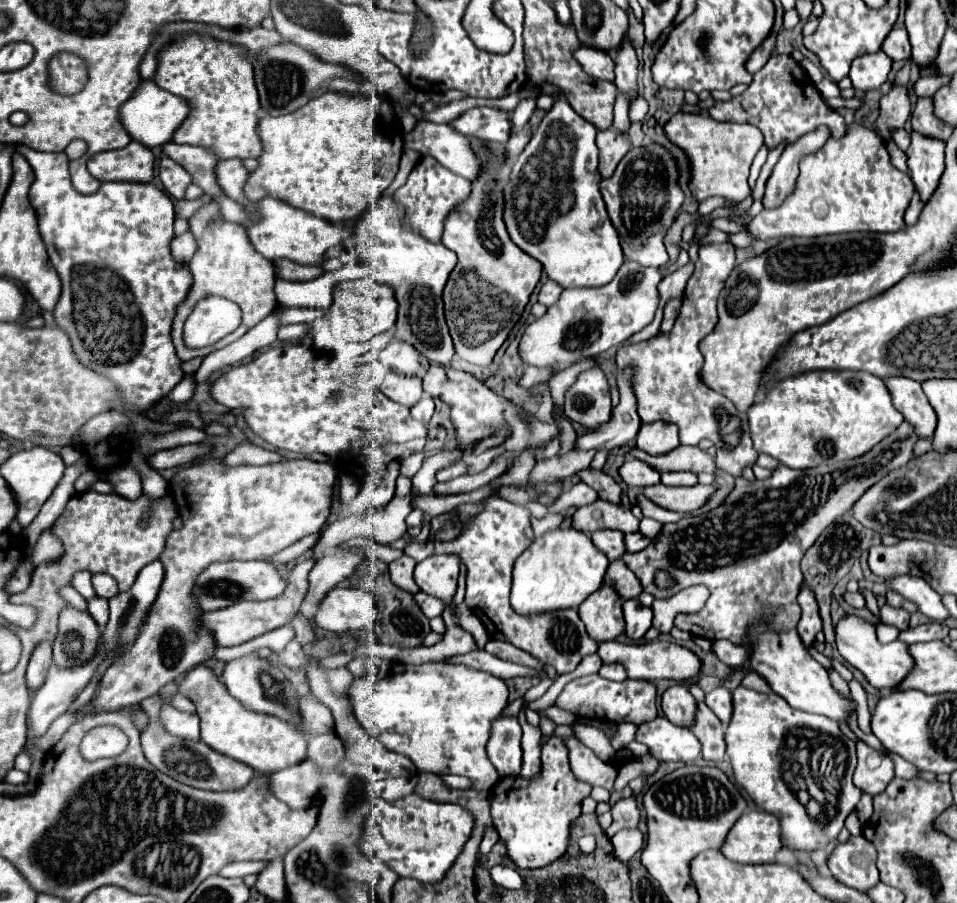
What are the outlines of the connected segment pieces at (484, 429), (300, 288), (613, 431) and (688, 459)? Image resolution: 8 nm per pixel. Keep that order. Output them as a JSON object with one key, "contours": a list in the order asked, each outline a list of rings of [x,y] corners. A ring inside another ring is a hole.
{"contours":[[[[430,366],[426,376],[424,376],[424,392],[428,392],[434,398],[444,400],[446,404],[450,404],[452,408],[452,422],[456,426],[456,448],[464,450],[464,462],[468,464],[468,474],[478,474],[482,470],[486,470],[490,466],[490,462],[494,460],[494,456],[506,452],[506,450],[516,450],[516,452],[524,452],[530,448],[538,448],[538,452],[558,434],[556,424],[544,424],[540,422],[534,414],[530,414],[524,406],[516,406],[512,402],[508,402],[506,398],[494,394],[490,388],[486,388],[478,378],[462,372],[462,370],[454,370],[448,366]],[[502,426],[510,426],[512,434],[510,438],[502,444],[496,446],[492,450],[486,450],[484,454],[470,454],[470,448],[480,442],[482,438],[492,436],[498,428]]],[[[348,262],[344,268],[336,272],[326,272],[316,280],[310,282],[288,282],[282,278],[276,278],[274,292],[282,306],[304,306],[304,308],[330,308],[332,304],[332,290],[336,284],[352,280],[352,278],[364,278],[370,270],[366,266],[360,268],[360,262]]],[[[624,370],[618,376],[618,392],[620,392],[620,404],[614,408],[614,418],[608,424],[598,426],[592,434],[582,434],[574,442],[574,450],[602,450],[602,448],[618,448],[626,442],[630,442],[638,428],[642,426],[638,412],[636,412],[636,398],[630,390],[630,378],[632,372]]],[[[678,446],[676,450],[662,454],[662,456],[650,456],[638,448],[630,450],[630,456],[650,464],[652,468],[660,472],[670,472],[670,470],[688,470],[688,472],[716,472],[718,466],[714,464],[714,458],[700,450],[698,446]]]]}

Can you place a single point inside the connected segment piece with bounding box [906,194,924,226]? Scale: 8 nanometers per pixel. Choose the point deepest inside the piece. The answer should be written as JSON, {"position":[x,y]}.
{"position":[915,208]}

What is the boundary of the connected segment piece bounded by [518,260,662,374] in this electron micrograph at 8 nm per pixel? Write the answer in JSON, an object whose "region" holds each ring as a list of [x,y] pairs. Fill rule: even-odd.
{"region":[[[626,260],[616,278],[606,286],[564,290],[558,304],[552,304],[544,316],[536,318],[524,330],[518,346],[522,362],[536,368],[550,368],[552,374],[558,374],[582,358],[598,356],[612,346],[624,344],[632,334],[652,322],[660,302],[660,280],[658,268],[646,268]]]}

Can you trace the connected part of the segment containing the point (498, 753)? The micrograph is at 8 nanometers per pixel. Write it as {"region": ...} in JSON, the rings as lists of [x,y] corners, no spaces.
{"region":[[[500,716],[492,724],[492,736],[488,740],[488,758],[494,764],[494,768],[498,770],[498,774],[502,774],[502,776],[518,776],[520,774],[520,768],[522,768],[520,738],[522,738],[522,728],[520,728],[520,724],[518,724],[516,718],[504,718],[504,716]]]}

